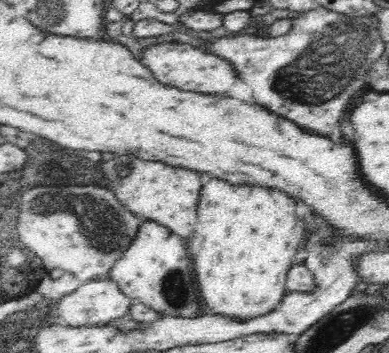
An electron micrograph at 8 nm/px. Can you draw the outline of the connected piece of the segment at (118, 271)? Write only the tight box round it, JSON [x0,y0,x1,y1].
[109,220,201,318]

